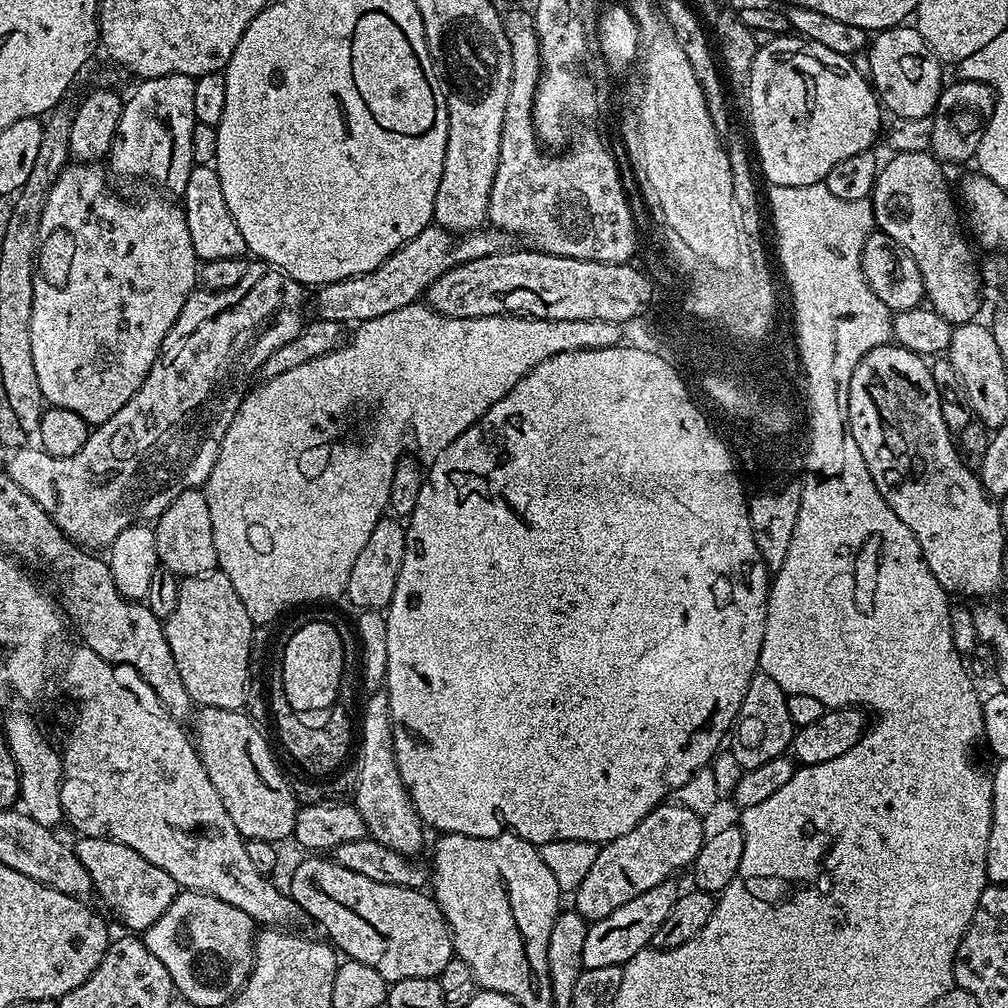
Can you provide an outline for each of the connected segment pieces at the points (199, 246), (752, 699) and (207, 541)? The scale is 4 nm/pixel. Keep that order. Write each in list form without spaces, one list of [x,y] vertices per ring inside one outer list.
[[[212,164],[195,165],[186,178],[186,190],[182,193],[182,207],[186,214],[186,226],[190,226],[190,242],[194,242],[197,261],[214,258],[238,258],[248,252],[246,242],[226,206],[226,194],[222,194],[222,182]]]
[[[758,670],[752,675],[750,686],[746,686],[746,694],[742,698],[742,706],[730,729],[732,756],[736,759],[737,769],[749,772],[791,749],[794,725],[790,709],[786,706],[788,697],[789,693],[784,692],[782,686],[770,678],[770,674]]]
[[[191,488],[170,506],[156,521],[156,549],[161,565],[169,568],[178,578],[185,576],[204,576],[207,572],[217,571],[214,554],[214,530],[210,526],[210,506],[206,506],[206,498],[200,488]]]

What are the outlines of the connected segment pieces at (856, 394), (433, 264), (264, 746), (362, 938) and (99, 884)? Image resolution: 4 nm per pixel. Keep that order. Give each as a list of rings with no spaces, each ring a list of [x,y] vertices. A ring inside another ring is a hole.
[[[889,342],[870,350],[854,366],[854,374],[850,378],[850,390],[848,391],[848,428],[852,432],[854,442],[858,442],[858,450],[862,450],[862,458],[866,462],[866,470],[870,470],[870,478],[874,478],[874,486],[878,486],[878,494],[886,498],[890,510],[910,526],[910,534],[918,538],[918,546],[922,549],[922,558],[926,558],[926,566],[930,566],[930,574],[938,578],[938,582],[943,586],[945,592],[955,594],[961,592],[964,596],[976,596],[972,598],[988,598],[1000,588],[1000,583],[1004,580],[1004,536],[1006,530],[1002,526],[1000,517],[1000,505],[993,497],[988,495],[988,491],[982,486],[979,475],[975,471],[968,469],[966,461],[960,457],[960,452],[956,449],[954,434],[946,426],[942,419],[942,402],[938,398],[938,389],[934,386],[934,378],[929,361],[918,355],[901,348],[895,342]]]
[[[429,226],[374,270],[323,285],[317,291],[320,293],[316,296],[315,315],[321,320],[333,320],[345,326],[355,326],[370,318],[382,318],[382,314],[390,314],[390,310],[402,310],[402,306],[417,303],[427,293],[428,287],[446,274],[446,270],[474,262],[474,258],[493,256],[505,247],[504,243],[505,237],[495,230],[457,235],[439,226]]]
[[[201,707],[194,716],[196,751],[210,782],[214,782],[214,790],[218,790],[218,798],[222,798],[222,806],[226,806],[226,814],[245,841],[289,839],[296,831],[296,796],[267,738],[244,715],[243,711]]]
[[[312,854],[298,866],[287,893],[294,902],[298,902],[298,906],[302,906],[309,921],[317,920],[324,927],[323,935],[347,959],[363,962],[373,970],[378,970],[378,974],[382,974],[386,981],[395,982],[427,976],[436,978],[446,966],[446,962],[454,959],[452,931],[448,929],[442,910],[427,891],[403,888],[386,882],[370,882],[370,878],[354,874],[354,870],[346,870],[346,866],[338,866],[335,859]]]
[[[80,836],[76,840],[72,844],[75,856],[88,870],[93,889],[97,895],[102,895],[107,906],[120,916],[128,927],[125,929],[143,932],[170,908],[180,887],[166,871],[148,862],[142,854],[131,850],[130,846],[124,846],[113,840],[97,836]]]

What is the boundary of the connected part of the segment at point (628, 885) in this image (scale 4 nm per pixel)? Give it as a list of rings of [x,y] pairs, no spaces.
[[[665,802],[646,814],[630,834],[614,838],[597,851],[594,866],[590,866],[586,878],[582,878],[582,886],[575,890],[575,911],[583,914],[589,922],[601,920],[606,914],[614,914],[618,906],[630,902],[630,898],[654,890],[654,886],[673,879],[677,875],[675,872],[683,868],[685,871],[696,861],[698,850],[704,845],[704,823],[697,812],[679,802]]]

